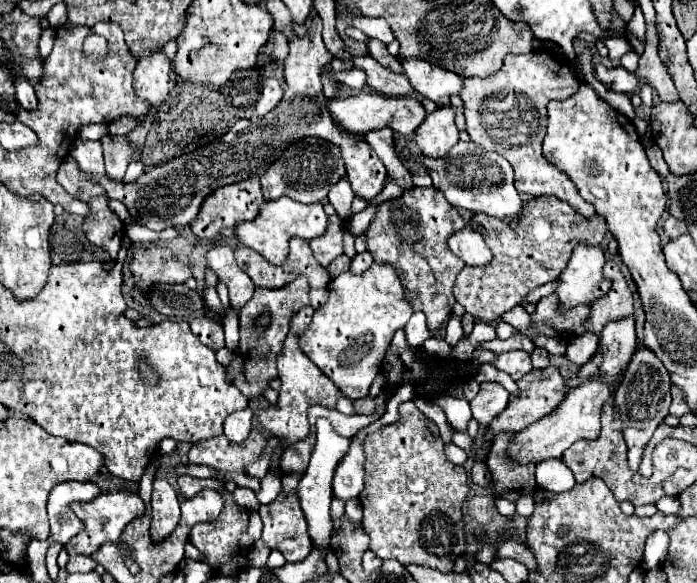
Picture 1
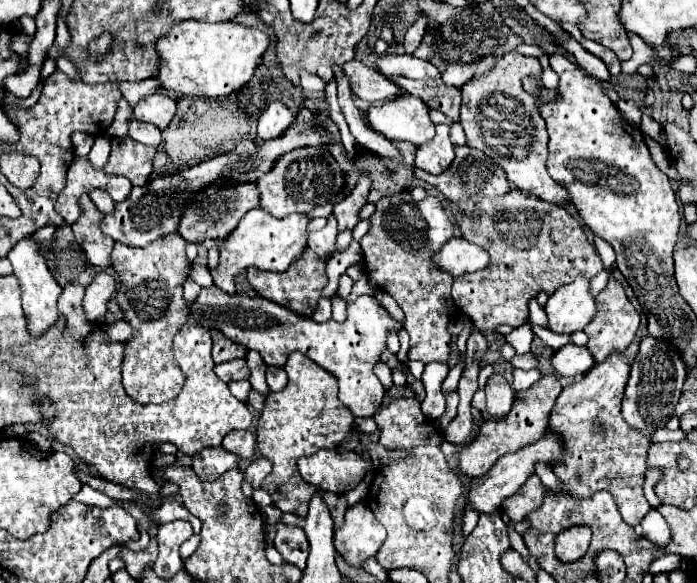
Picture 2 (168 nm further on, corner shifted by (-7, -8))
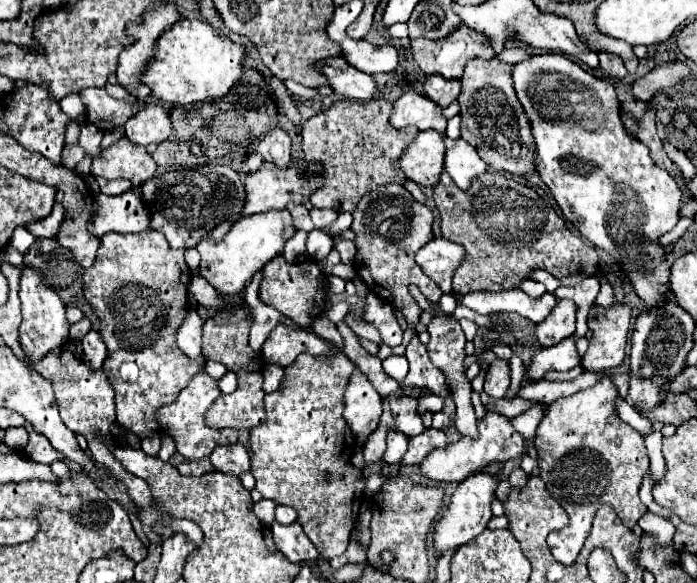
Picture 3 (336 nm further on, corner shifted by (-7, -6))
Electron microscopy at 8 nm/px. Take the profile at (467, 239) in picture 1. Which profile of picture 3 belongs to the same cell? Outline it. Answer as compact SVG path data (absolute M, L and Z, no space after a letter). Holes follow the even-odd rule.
M433 238L417 252L417 264L421 270L439 284L445 294L451 294L451 278L465 260L465 248L447 238Z

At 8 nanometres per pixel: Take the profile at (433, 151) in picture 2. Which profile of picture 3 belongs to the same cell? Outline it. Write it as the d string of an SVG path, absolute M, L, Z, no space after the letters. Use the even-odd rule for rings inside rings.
M423 130L403 152L399 164L405 176L419 186L435 186L443 172L445 142L437 130Z

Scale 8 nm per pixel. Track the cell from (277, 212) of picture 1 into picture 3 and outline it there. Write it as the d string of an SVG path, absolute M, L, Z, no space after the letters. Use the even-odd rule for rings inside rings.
M269 210L261 214L241 216L237 222L233 222L231 230L225 234L221 242L213 242L211 238L203 238L199 242L199 254L201 254L201 276L221 290L225 296L237 296L243 292L247 282L259 272L267 262L271 262L275 256L283 254L285 238L283 232L287 228L293 228L293 218L287 210Z

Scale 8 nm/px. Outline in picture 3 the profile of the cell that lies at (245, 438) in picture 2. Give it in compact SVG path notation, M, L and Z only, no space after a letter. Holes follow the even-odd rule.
M241 442L235 444L225 444L225 446L217 446L209 460L213 462L215 470L227 472L227 474L243 474L249 470L249 452Z

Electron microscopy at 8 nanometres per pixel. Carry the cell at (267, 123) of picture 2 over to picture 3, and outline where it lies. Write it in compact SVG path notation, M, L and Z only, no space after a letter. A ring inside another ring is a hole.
M275 126L261 138L257 152L263 156L263 160L285 168L285 164L291 160L291 138L281 126Z

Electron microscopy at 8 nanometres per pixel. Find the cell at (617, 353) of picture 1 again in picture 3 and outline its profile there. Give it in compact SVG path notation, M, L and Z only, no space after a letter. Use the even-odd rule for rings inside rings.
M603 376L595 386L549 404L549 412L537 428L539 476L569 514L569 526L547 536L551 554L561 564L571 564L579 556L591 530L593 514L601 504L615 506L627 528L633 528L647 512L647 506L639 500L639 486L649 470L647 448L643 436L619 418L615 408L617 398L617 386L609 376Z

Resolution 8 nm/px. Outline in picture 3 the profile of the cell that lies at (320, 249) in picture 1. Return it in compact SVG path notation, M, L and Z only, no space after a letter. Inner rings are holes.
M313 208L311 210L311 220L313 220L317 230L323 230L331 222L335 222L335 218L337 218L335 210L327 210L327 208Z

